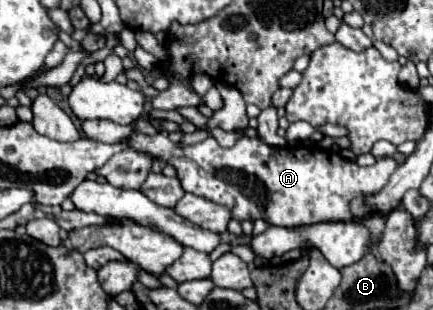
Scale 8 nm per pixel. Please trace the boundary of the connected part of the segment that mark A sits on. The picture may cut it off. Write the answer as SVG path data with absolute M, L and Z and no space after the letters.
M86 120L82 122L82 132L86 138L104 144L126 140L130 148L172 166L186 192L228 206L236 220L264 218L272 226L350 220L350 200L380 190L398 166L394 158L380 158L374 166L364 168L342 158L334 150L310 148L306 144L274 148L248 136L242 136L232 148L222 148L212 136L204 142L186 146L172 142L166 134L140 134L132 126L120 126L112 120Z

